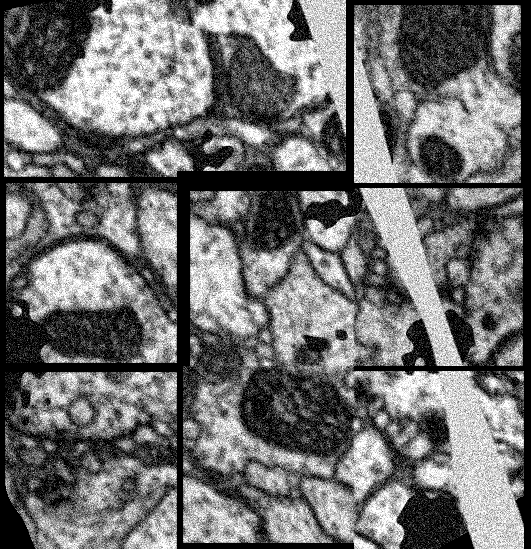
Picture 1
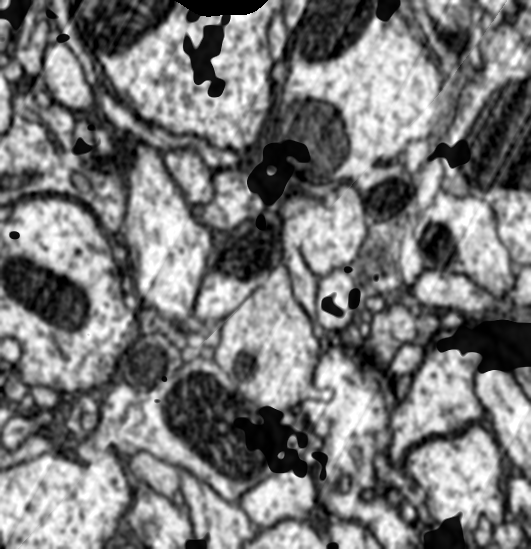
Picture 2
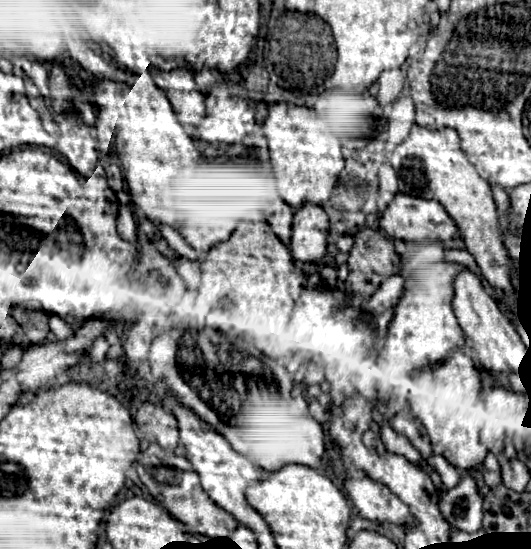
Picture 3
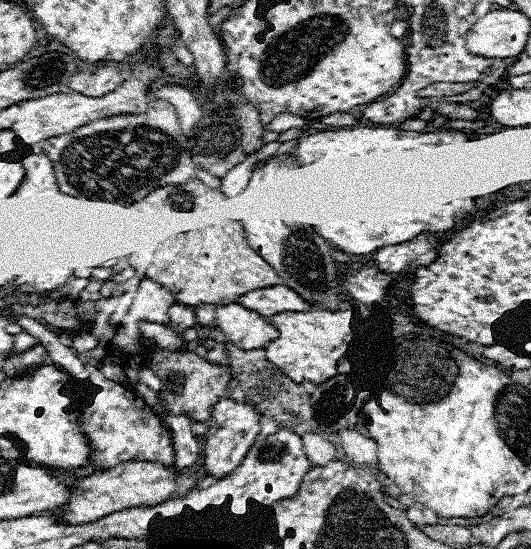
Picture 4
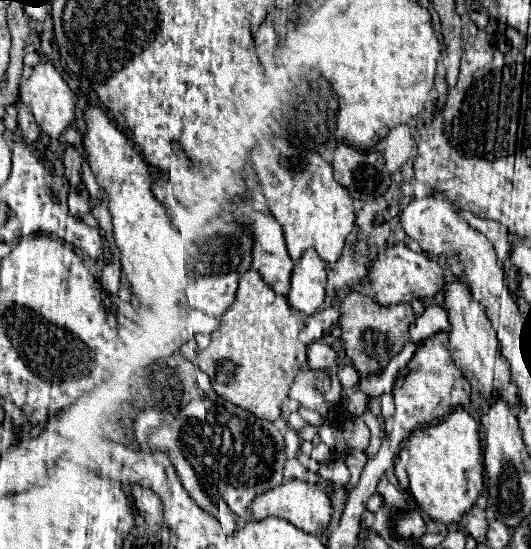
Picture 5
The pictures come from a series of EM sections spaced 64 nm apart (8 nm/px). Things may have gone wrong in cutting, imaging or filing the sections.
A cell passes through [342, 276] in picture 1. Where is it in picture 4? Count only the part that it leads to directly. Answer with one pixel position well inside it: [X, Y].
[267, 303]

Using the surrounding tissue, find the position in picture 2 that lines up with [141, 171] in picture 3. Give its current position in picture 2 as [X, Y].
[147, 249]

